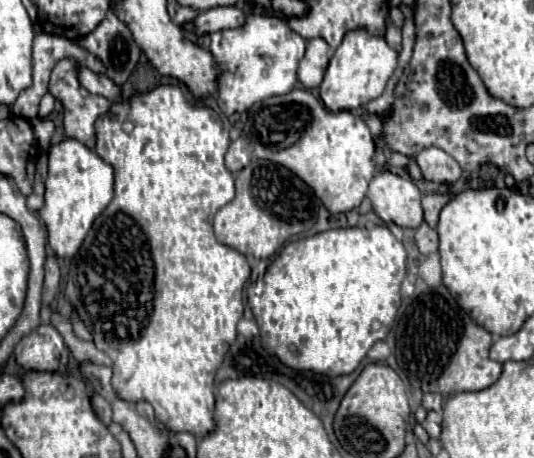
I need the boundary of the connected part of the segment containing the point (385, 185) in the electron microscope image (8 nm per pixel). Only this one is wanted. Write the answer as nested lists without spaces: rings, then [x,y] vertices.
[[[380,172],[370,180],[368,194],[374,212],[388,224],[394,222],[402,228],[418,228],[422,224],[420,190],[410,178],[392,172]]]

